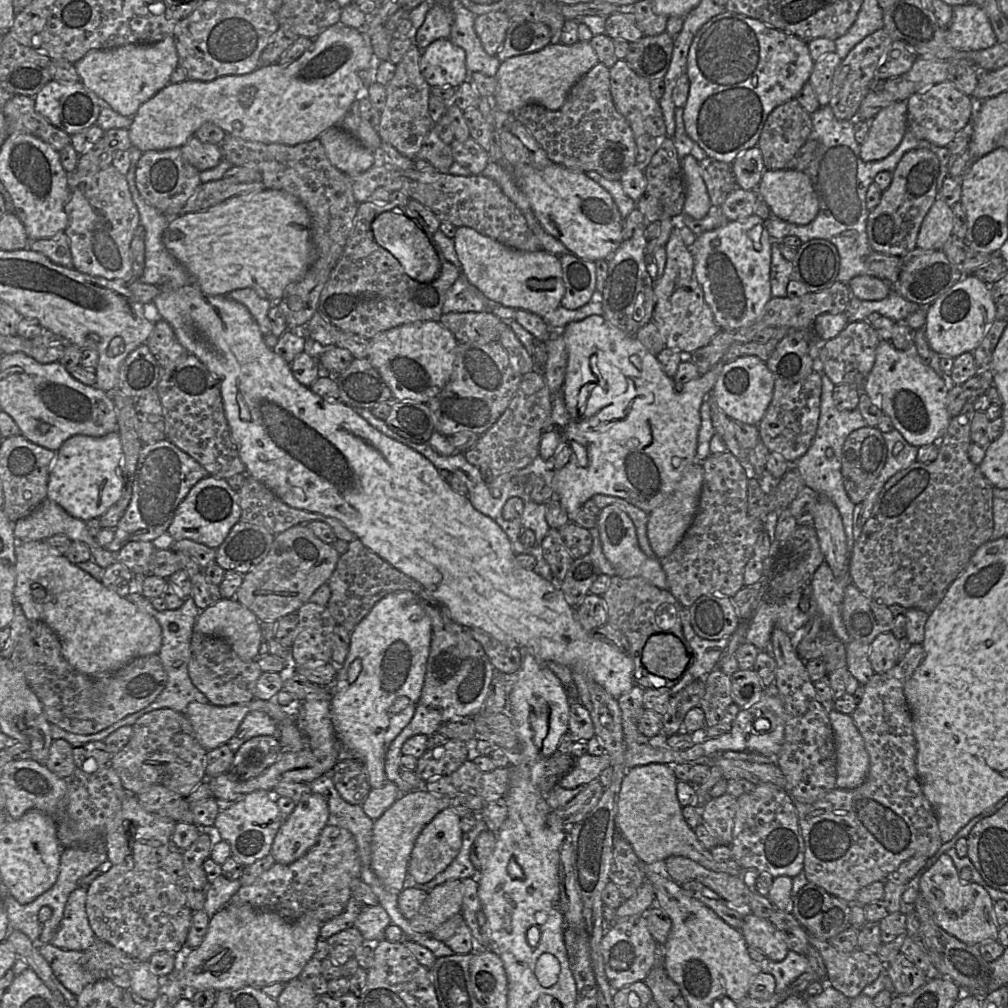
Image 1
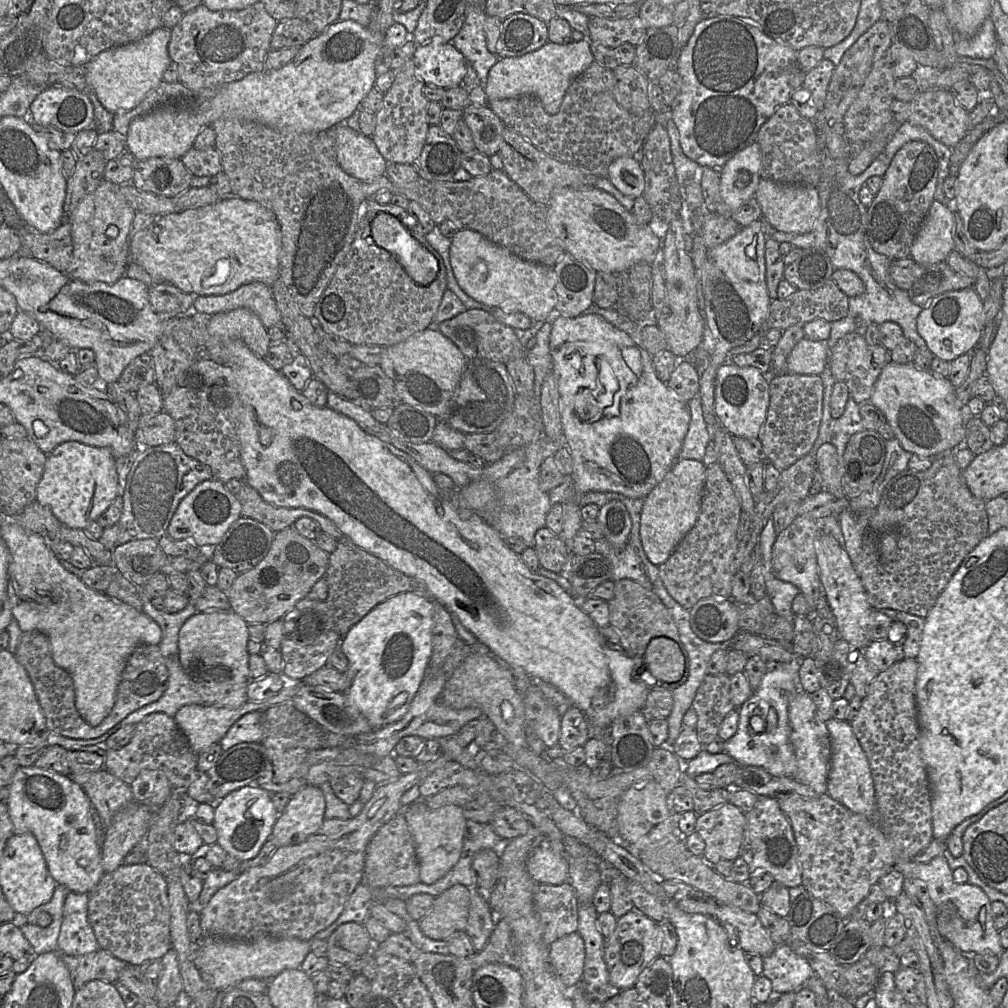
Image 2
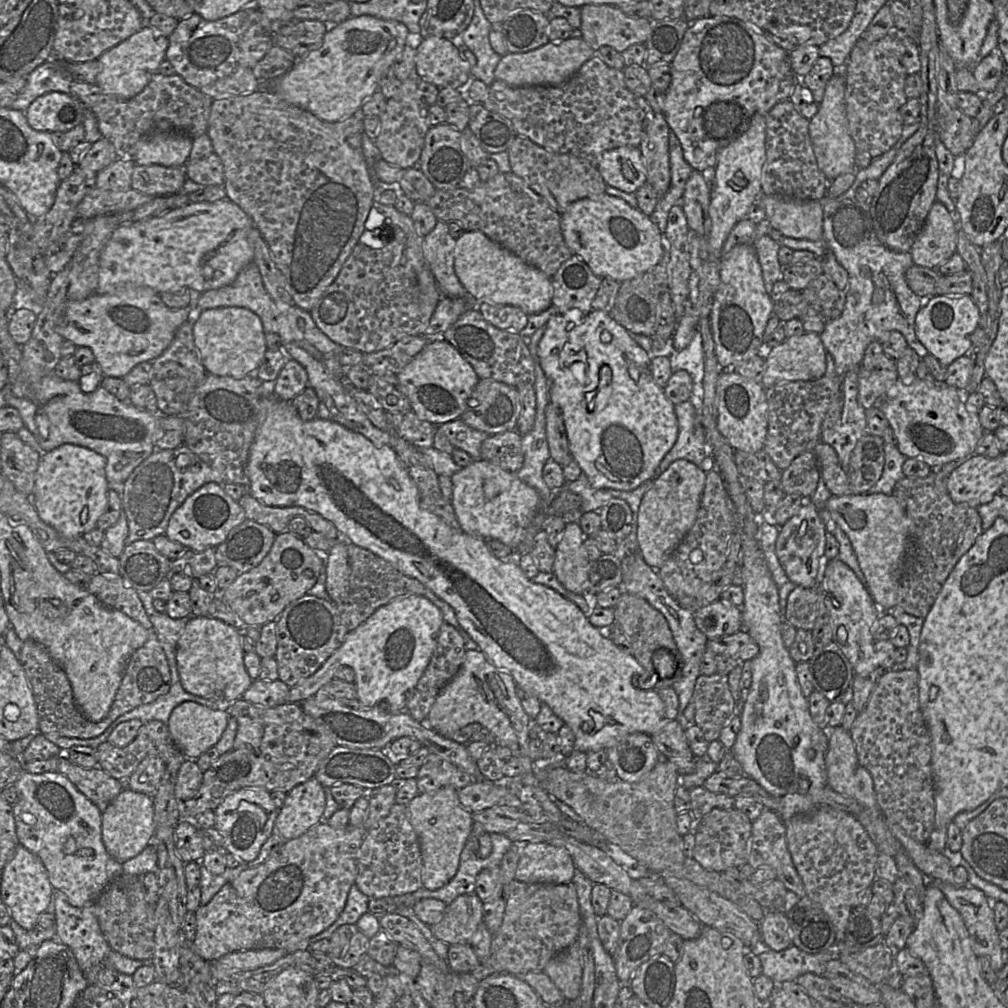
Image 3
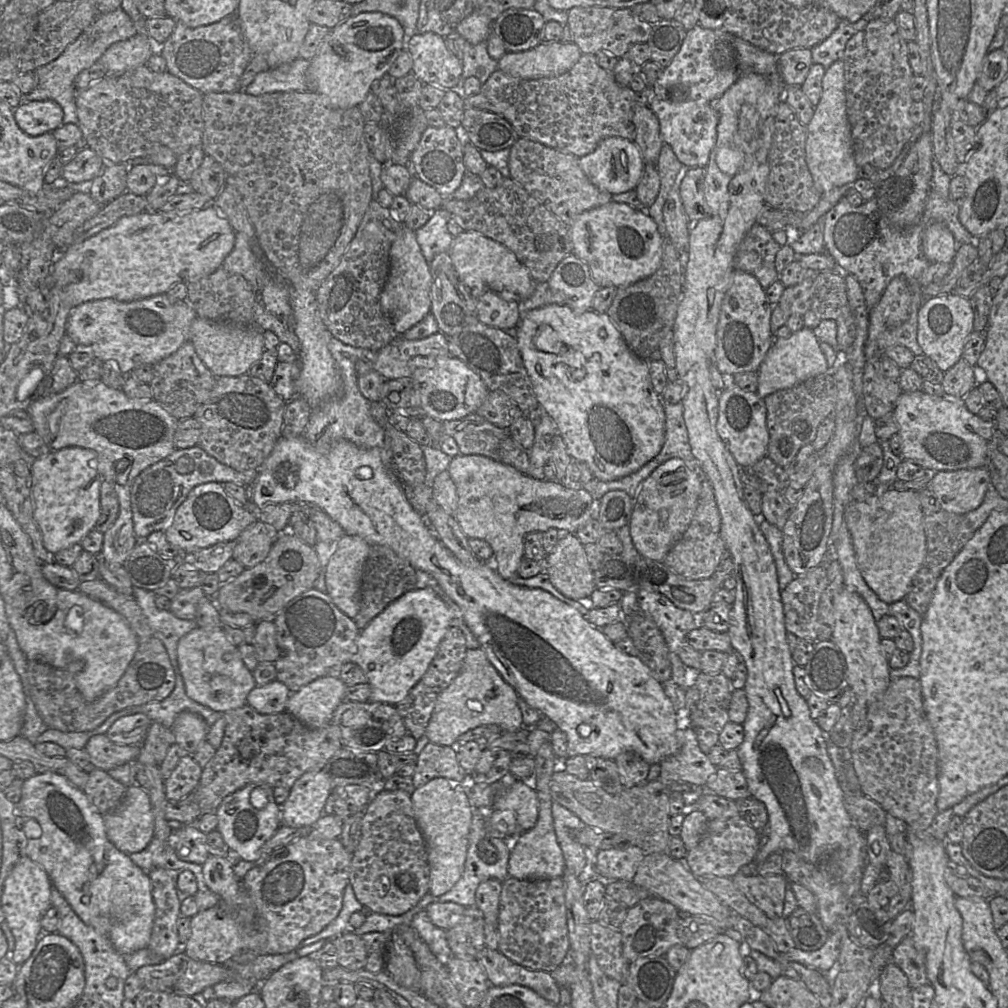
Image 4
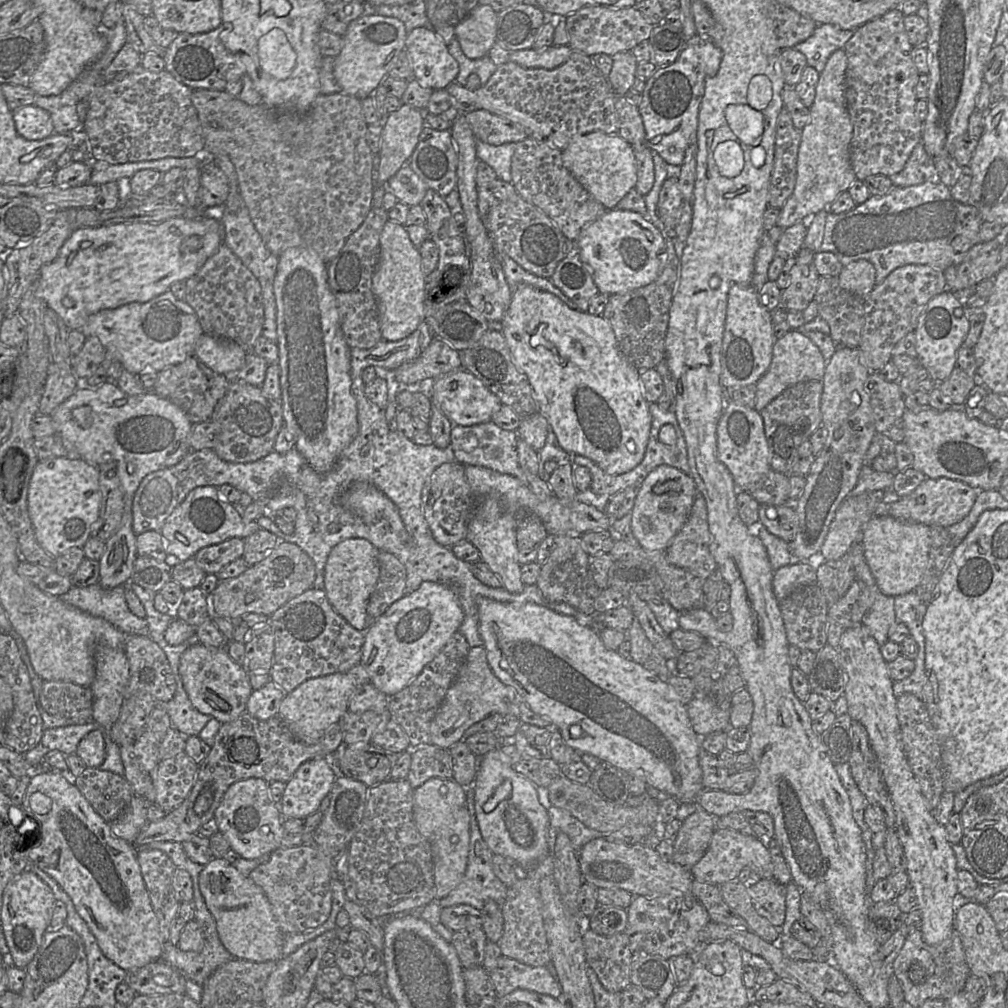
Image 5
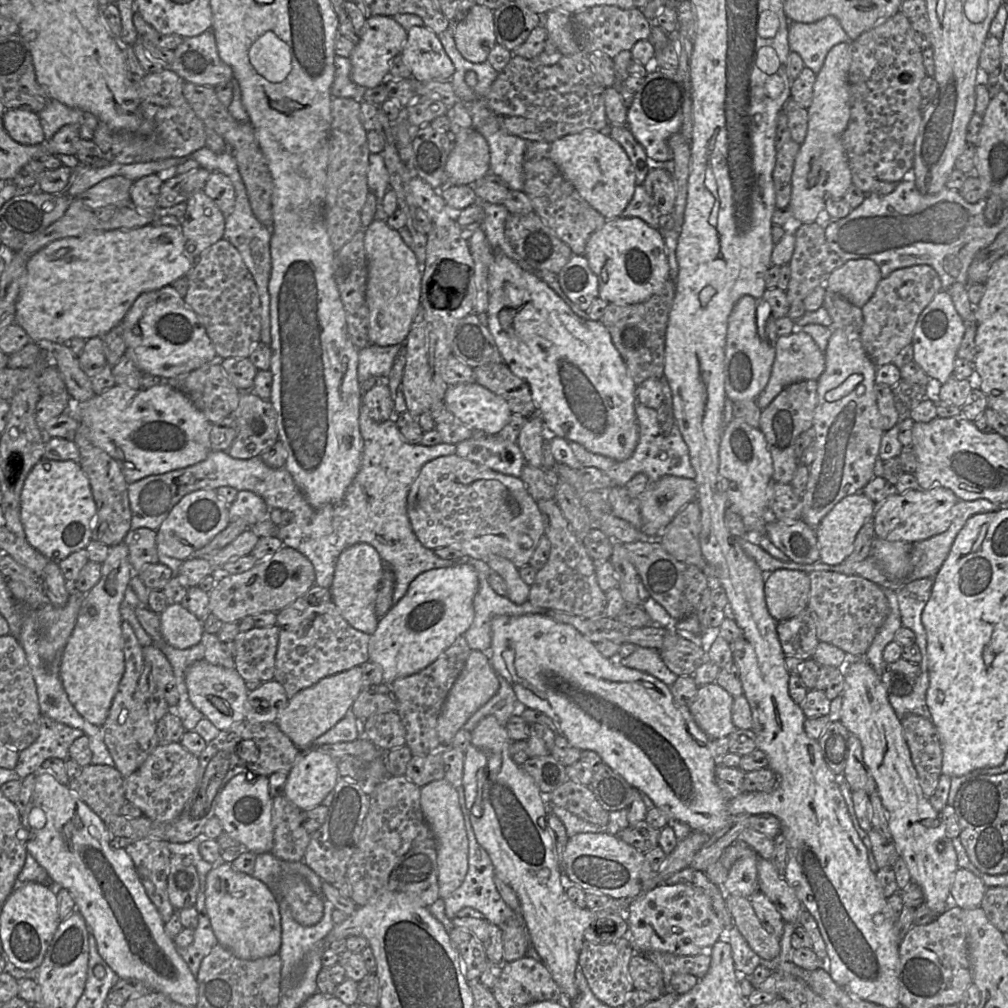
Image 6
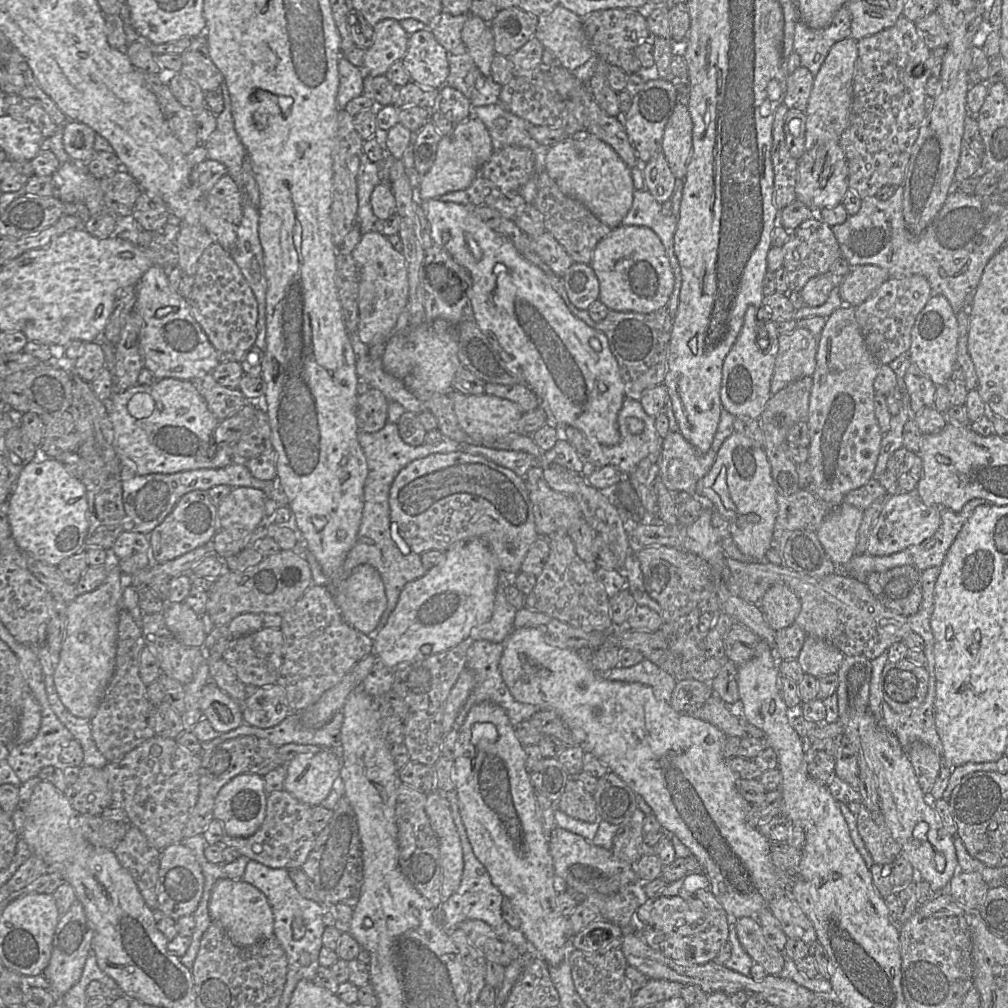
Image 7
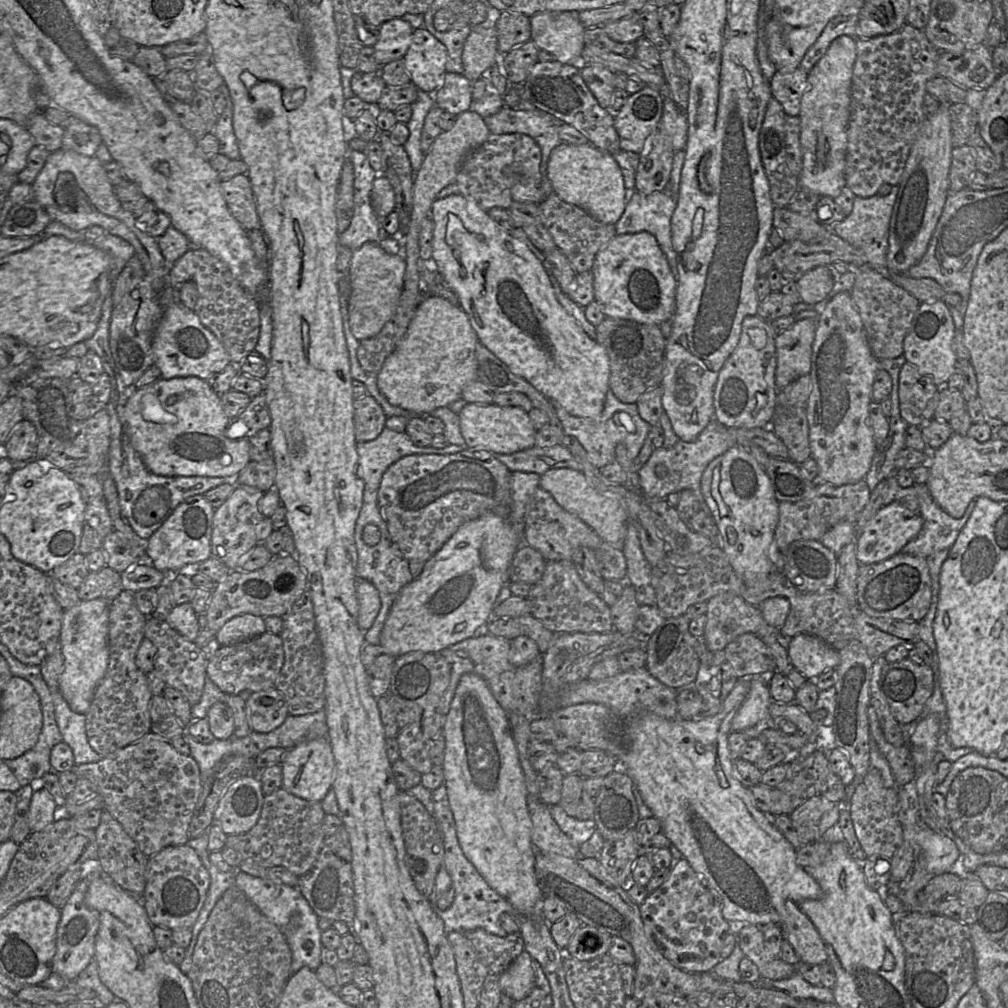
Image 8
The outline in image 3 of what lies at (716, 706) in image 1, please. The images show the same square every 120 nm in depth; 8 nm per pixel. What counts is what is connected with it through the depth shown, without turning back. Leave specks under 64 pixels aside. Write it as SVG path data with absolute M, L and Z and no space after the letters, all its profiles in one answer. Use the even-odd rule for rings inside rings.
M699 675L696 680L691 698L695 707L694 723L697 725L705 739L712 742L719 738L722 728L737 712L737 699L732 695L726 675Z

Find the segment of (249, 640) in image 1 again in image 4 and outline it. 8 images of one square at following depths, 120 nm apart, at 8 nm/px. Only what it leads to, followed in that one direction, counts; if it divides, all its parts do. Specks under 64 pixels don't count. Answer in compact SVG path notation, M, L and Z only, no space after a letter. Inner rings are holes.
M196 627L183 636L177 645L177 662L186 695L217 712L242 707L247 703L248 693L256 686L252 672L241 659L238 646L229 640L223 627Z

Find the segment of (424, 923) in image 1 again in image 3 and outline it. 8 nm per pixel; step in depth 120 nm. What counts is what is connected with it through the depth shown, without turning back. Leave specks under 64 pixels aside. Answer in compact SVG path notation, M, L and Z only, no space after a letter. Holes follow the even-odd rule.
M463 894L446 906L444 916L440 922L430 926L433 935L440 941L448 944L472 945L473 937L483 922L483 902L477 894Z

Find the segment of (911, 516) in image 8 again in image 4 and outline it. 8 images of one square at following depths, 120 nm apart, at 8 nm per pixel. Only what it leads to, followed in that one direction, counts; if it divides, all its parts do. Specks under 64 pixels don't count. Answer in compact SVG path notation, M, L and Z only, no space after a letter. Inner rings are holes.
M982 466L933 473L927 489L943 510L966 515L982 504L990 485L990 472Z

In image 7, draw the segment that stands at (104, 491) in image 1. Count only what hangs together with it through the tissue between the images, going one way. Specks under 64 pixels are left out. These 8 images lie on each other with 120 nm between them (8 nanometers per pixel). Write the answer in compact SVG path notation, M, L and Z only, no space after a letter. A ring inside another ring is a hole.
M57 459L30 462L21 471L7 500L7 515L11 535L17 546L35 559L48 565L58 564L85 548L88 531L88 501L85 485L72 476Z

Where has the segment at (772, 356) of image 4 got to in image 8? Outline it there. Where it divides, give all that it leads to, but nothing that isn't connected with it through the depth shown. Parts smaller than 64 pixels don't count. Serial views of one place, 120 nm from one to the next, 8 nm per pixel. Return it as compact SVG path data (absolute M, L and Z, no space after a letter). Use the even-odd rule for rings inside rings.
M803 319L776 335L776 387L781 390L811 370L812 344L817 321Z

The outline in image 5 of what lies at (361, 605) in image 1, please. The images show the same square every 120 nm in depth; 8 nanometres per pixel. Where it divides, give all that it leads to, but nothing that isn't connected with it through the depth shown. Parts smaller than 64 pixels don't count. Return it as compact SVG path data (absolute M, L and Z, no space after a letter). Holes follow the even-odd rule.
M378 552L379 579L367 607L368 628L389 608L402 598L406 586L406 569L399 559L388 552Z

